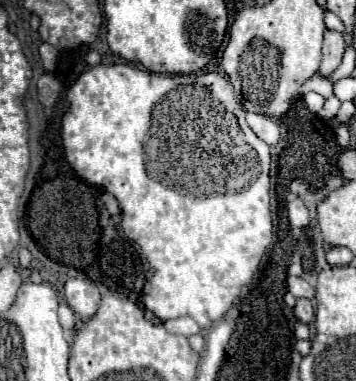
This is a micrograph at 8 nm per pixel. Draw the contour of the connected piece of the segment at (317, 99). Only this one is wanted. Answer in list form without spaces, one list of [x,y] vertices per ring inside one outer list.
[[[310,91],[310,93],[304,95],[304,103],[306,103],[306,107],[308,107],[312,113],[318,113],[318,111],[322,109],[322,105],[324,105],[324,97],[322,97],[320,93]]]

